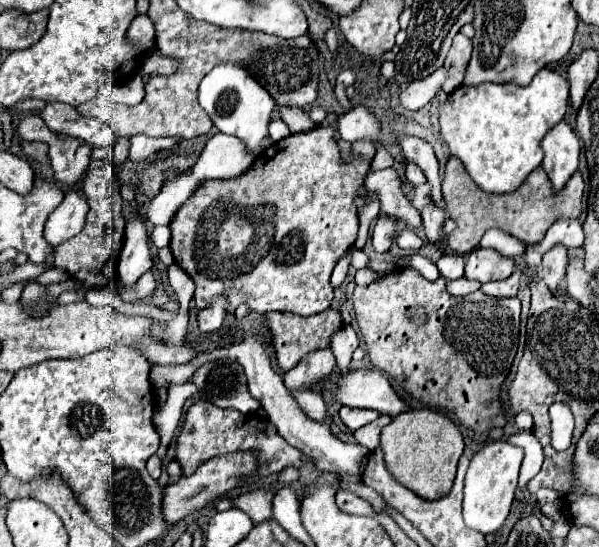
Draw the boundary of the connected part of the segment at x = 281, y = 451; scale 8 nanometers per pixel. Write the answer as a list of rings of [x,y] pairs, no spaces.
[[[211,402],[193,404],[185,414],[185,424],[177,436],[175,448],[175,460],[183,468],[183,474],[189,476],[203,462],[231,452],[255,452],[259,456],[259,468],[255,476],[269,476],[281,472],[287,466],[301,466],[301,452],[289,445],[283,436],[279,436],[277,428],[267,418],[257,414],[241,414],[237,410],[221,410]]]

